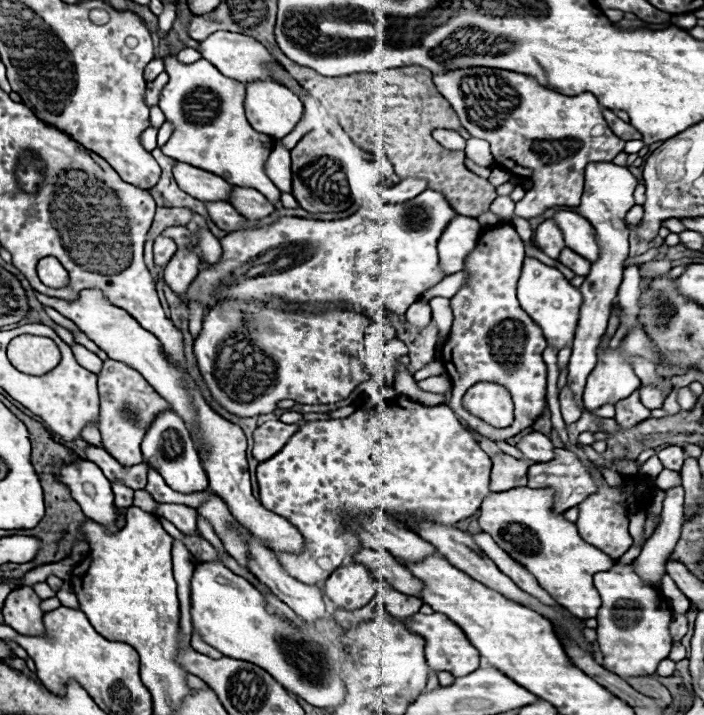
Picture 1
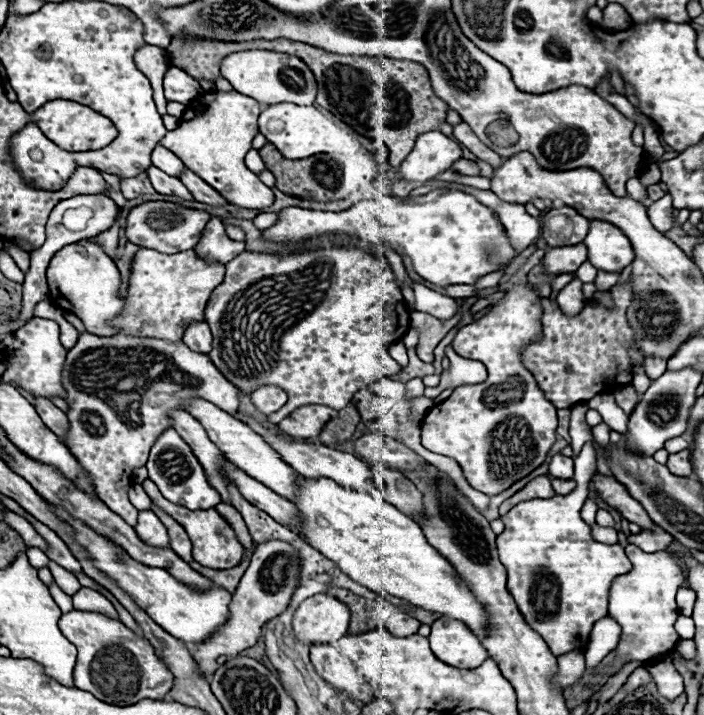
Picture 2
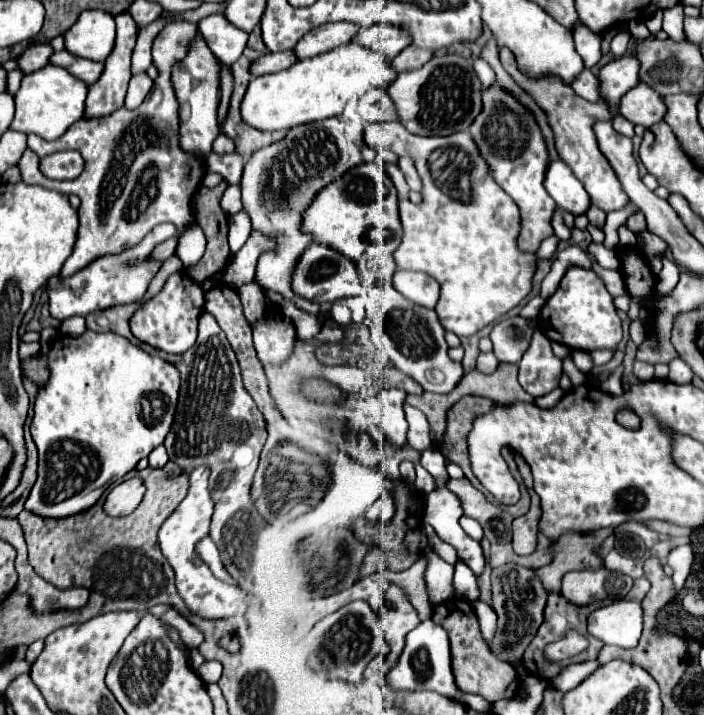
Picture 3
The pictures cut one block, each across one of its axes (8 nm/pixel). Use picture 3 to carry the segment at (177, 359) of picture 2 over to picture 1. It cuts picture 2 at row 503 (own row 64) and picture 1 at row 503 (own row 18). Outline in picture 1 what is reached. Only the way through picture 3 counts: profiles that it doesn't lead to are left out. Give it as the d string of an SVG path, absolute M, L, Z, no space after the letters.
M114 482L112 490L114 490L114 496L116 496L116 508L126 510L126 508L130 508L134 504L134 490L128 488L126 484Z

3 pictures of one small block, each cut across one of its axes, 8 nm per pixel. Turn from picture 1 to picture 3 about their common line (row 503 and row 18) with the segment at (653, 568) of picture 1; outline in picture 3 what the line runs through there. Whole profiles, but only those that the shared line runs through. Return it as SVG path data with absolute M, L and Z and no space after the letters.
M676 4L674 8L664 12L664 26L662 30L676 42L688 42L686 34L684 34L684 12L682 12L682 4Z

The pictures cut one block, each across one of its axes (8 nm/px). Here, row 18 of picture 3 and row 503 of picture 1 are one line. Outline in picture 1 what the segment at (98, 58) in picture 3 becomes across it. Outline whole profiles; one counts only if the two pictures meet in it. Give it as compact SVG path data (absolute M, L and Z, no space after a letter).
M74 460L60 470L54 472L62 484L66 484L72 492L72 498L78 500L82 512L88 520L106 528L106 532L118 532L116 526L118 514L114 508L114 494L108 478L102 470L88 460Z

